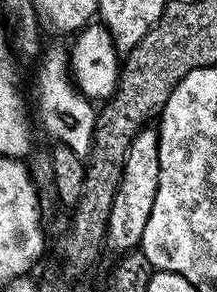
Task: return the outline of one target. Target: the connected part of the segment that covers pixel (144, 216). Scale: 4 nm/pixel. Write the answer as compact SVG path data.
M155 129L140 130L130 140L130 148L126 148L126 164L122 168L122 180L118 184L118 192L114 192L114 205L110 208L108 221L107 249L125 252L137 249L142 240L142 232L146 232L146 220L150 220L150 212L154 209L154 196L158 196L158 140L159 133Z

